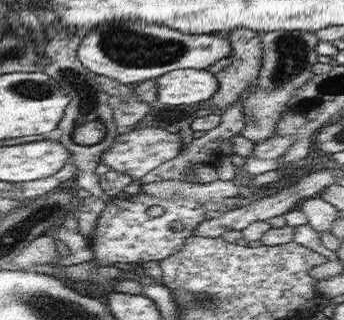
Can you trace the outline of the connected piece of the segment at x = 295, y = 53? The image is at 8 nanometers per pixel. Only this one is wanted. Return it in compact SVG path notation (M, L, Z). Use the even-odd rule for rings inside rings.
M270 31L261 37L263 44L263 58L259 77L255 83L257 89L248 96L243 103L245 126L241 135L250 139L255 145L276 136L277 121L281 120L283 107L295 96L298 90L308 85L314 77L312 67L319 63L317 53L317 33L306 31Z

